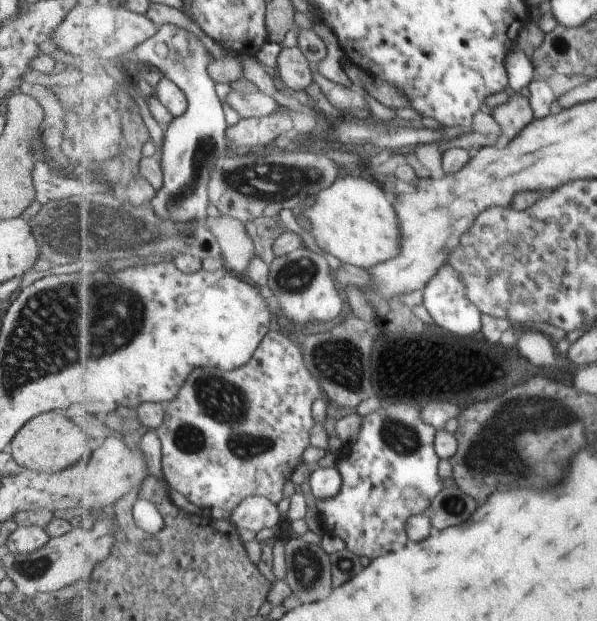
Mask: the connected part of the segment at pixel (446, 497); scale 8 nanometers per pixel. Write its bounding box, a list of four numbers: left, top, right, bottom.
[428,485,477,531]

